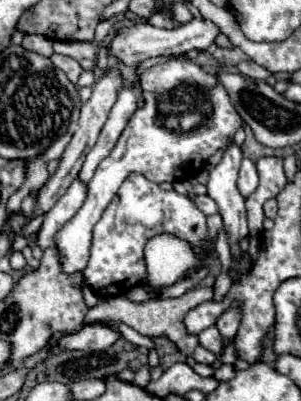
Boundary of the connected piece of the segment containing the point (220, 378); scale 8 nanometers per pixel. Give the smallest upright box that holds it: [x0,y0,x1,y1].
[213,364,235,382]

